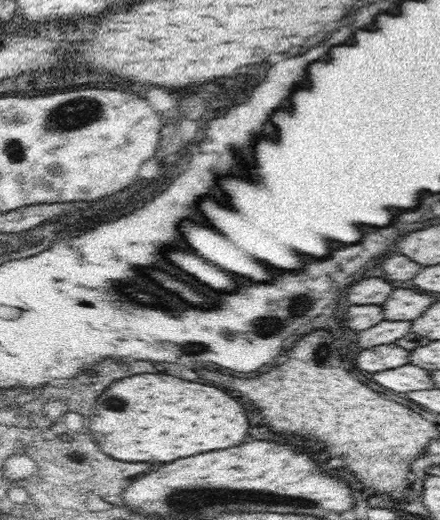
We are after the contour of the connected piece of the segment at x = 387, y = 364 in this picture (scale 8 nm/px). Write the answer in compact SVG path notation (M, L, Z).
M384 344L384 346L370 348L370 350L362 350L357 360L356 364L362 372L374 374L380 370L404 366L408 362L408 350L396 344Z

